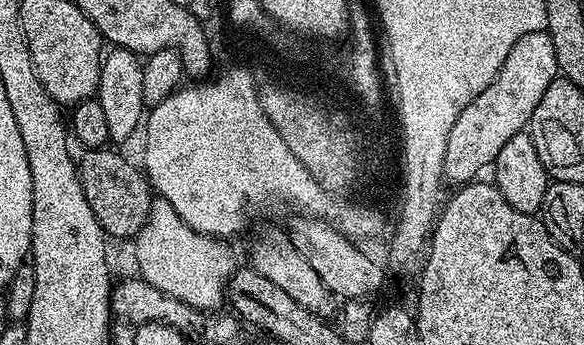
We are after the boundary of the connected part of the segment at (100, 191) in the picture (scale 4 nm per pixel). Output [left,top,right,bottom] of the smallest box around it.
[77,148,154,239]

